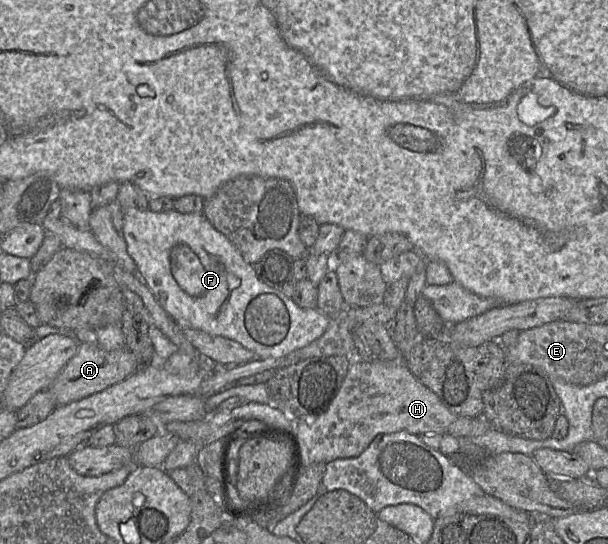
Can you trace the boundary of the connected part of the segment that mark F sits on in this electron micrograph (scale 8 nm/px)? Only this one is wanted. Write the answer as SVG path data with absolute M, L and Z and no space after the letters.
M124 210L123 234L127 252L137 266L137 275L163 309L180 327L191 327L227 337L253 351L258 358L280 358L319 338L330 318L315 308L301 308L290 297L260 281L233 243L214 228L203 213L176 210L153 212Z

